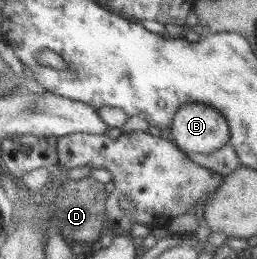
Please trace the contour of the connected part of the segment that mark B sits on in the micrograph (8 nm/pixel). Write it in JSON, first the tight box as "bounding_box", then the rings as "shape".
{"bounding_box":[166,103,229,154],"shape":[[[185,103],[176,110],[166,135],[185,154],[214,153],[229,140],[225,117],[203,103]]]}

